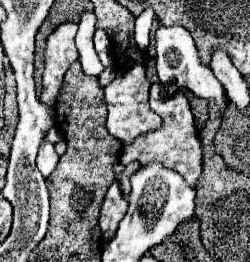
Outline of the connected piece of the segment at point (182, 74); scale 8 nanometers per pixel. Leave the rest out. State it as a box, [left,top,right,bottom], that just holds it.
[156,27,224,111]

